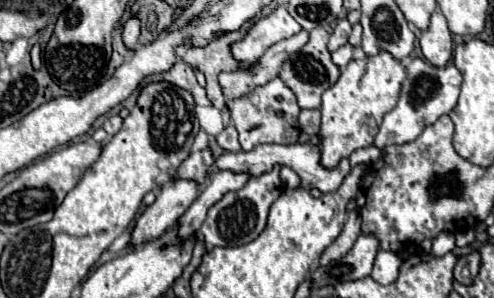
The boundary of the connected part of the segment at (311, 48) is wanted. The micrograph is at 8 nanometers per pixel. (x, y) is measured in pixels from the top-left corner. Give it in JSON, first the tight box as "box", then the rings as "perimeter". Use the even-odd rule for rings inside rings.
{"box":[279,25,339,109],"perimeter":[[[325,25],[325,27],[315,27],[311,31],[311,37],[309,37],[309,43],[299,51],[299,53],[293,53],[289,55],[289,59],[285,59],[285,63],[281,65],[281,71],[279,71],[279,77],[281,81],[295,93],[297,97],[297,103],[301,109],[313,109],[313,107],[319,107],[321,105],[321,95],[323,91],[327,91],[339,77],[339,69],[337,65],[331,61],[331,55],[327,51],[327,39],[331,35],[331,27]]]}

